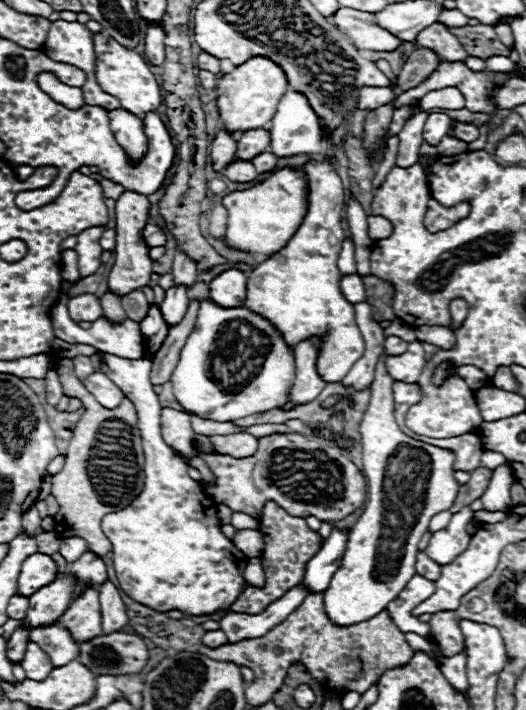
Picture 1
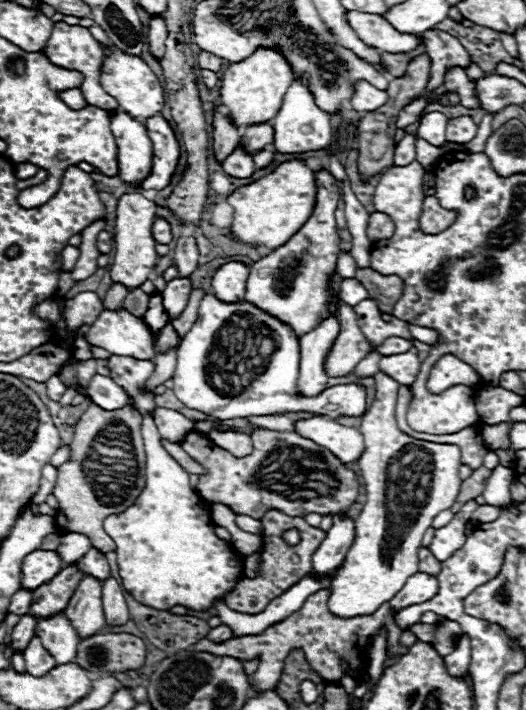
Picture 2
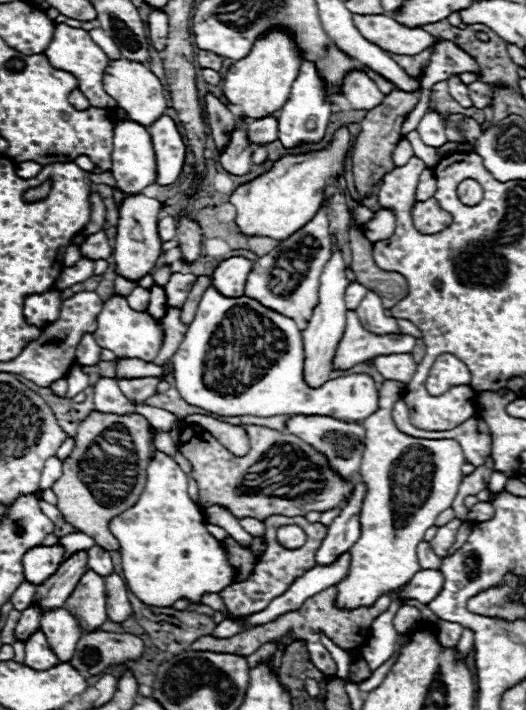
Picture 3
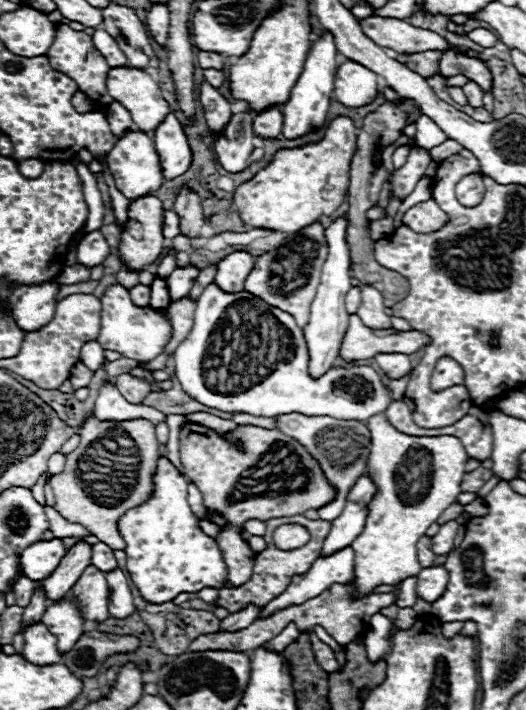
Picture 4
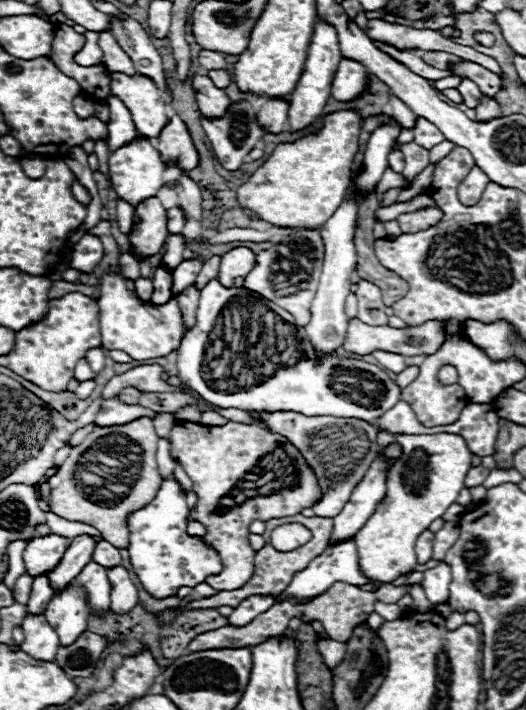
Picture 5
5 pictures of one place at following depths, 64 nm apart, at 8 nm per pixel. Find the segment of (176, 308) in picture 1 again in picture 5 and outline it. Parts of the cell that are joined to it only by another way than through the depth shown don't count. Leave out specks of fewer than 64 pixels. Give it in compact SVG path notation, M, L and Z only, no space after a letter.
M190 258L190 260L182 260L176 268L174 268L174 282L172 282L172 292L178 294L182 292L186 286L194 284L196 276L202 270L202 262L198 258Z

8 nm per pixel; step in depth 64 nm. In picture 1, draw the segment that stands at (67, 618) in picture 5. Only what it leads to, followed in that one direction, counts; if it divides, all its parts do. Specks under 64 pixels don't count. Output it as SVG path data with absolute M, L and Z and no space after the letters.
M60 622L30 630L30 642L36 642L50 656L56 668L76 660L80 654L78 642L72 638L70 630L64 628Z

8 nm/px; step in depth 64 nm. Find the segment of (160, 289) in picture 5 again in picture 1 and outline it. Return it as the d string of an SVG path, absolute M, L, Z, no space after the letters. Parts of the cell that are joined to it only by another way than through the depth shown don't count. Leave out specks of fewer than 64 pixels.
M156 304L150 306L146 318L140 322L140 328L142 328L142 334L150 340L150 354L154 354L168 334L168 324L164 322L162 310Z

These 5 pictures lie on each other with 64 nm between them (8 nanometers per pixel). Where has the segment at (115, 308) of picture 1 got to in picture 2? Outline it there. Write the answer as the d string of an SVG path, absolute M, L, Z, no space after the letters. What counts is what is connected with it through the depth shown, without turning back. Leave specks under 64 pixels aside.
M114 284L114 286L108 290L106 298L104 298L104 306L106 306L106 308L110 308L110 310L114 310L114 308L120 308L120 306L122 306L122 300L124 300L124 296L128 294L128 290L130 290L130 288L126 288L126 286Z

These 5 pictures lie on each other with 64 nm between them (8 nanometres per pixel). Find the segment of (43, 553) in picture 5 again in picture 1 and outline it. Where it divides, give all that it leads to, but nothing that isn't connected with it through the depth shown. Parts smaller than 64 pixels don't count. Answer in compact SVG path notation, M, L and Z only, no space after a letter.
M40 552L28 556L24 560L24 566L22 566L22 572L18 578L18 594L22 594L22 596L34 594L42 586L54 582L56 574L58 574L58 566L52 560L52 556L40 554Z

